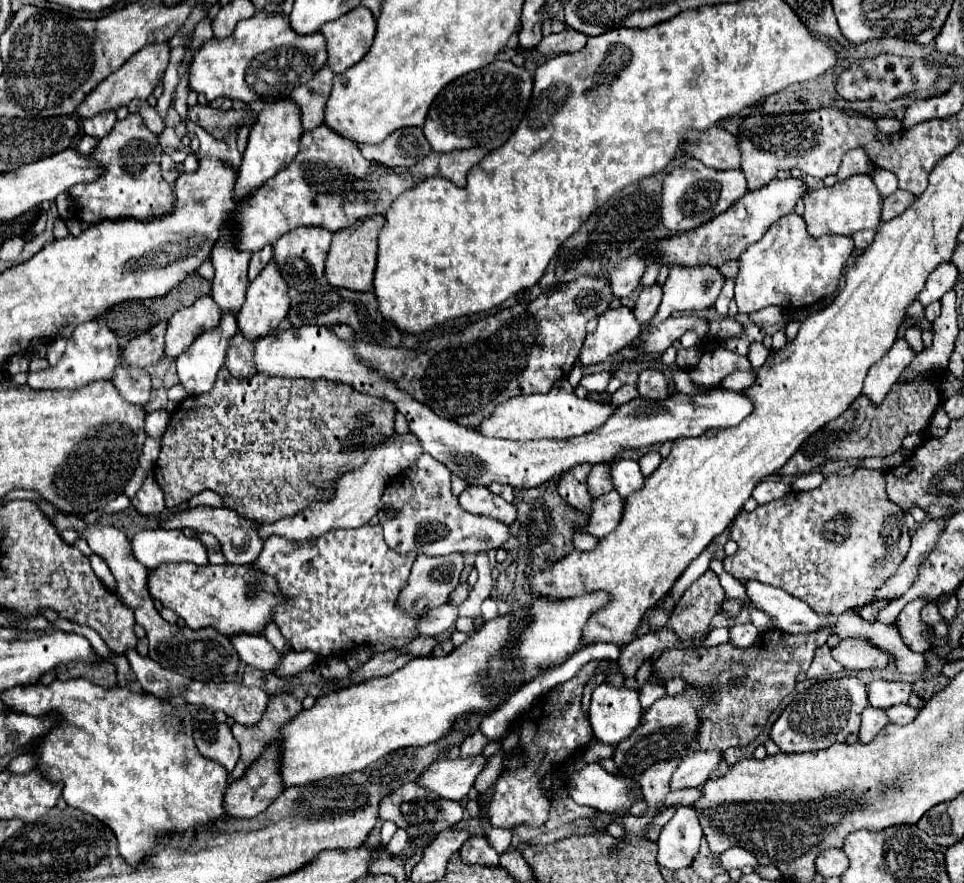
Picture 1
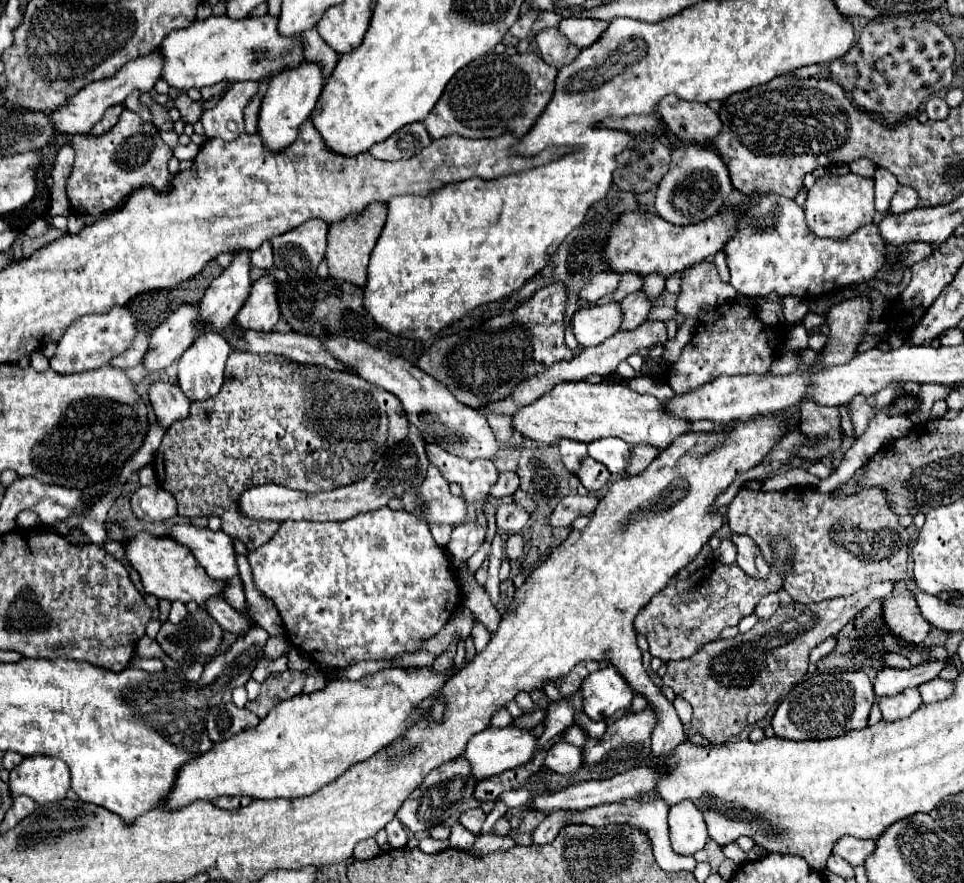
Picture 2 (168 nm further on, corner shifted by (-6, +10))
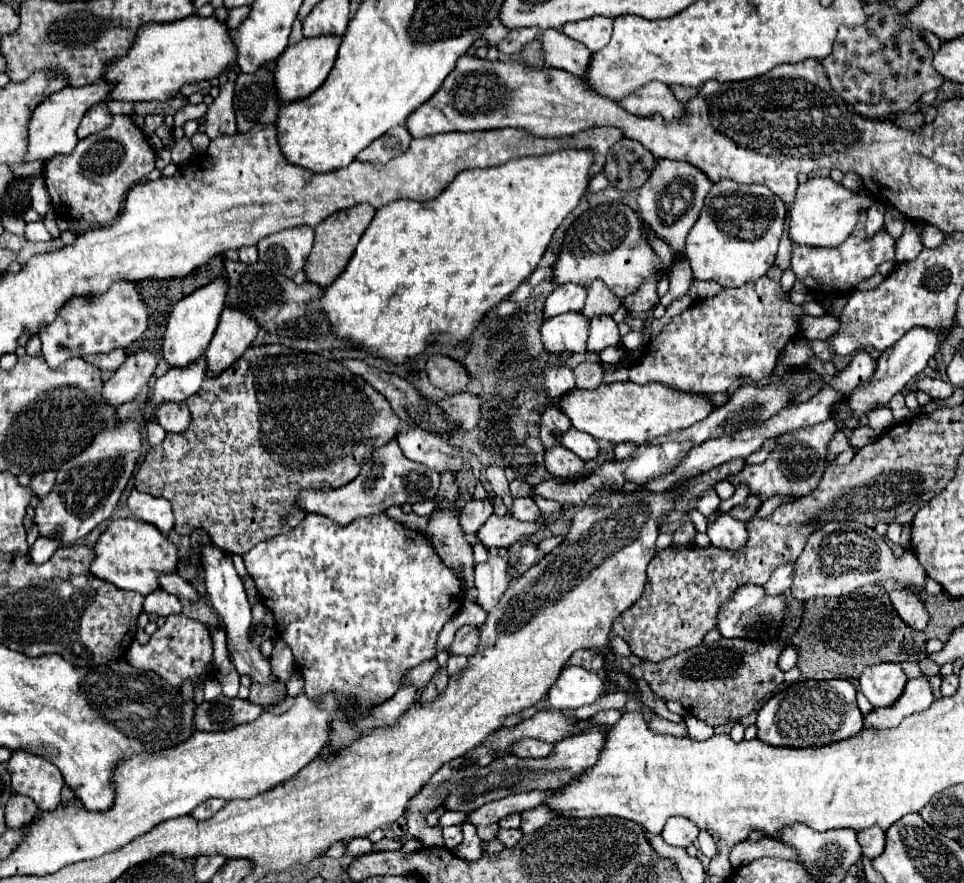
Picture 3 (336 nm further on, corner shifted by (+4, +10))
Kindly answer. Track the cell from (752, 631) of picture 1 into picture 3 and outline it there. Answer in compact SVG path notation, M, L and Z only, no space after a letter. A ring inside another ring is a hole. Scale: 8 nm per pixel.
M787 563L787 565L781 565L779 569L775 569L775 573L771 575L771 579L763 585L765 591L767 591L767 595L785 593L791 587L793 573L795 573L795 563Z

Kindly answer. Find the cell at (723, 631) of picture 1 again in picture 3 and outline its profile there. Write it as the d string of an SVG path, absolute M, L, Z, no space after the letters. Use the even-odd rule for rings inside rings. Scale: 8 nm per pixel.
M741 585L733 597L719 607L717 613L717 629L725 639L751 639L751 641L773 641L783 631L785 619L789 615L789 603L785 595L767 597L765 589L759 585Z

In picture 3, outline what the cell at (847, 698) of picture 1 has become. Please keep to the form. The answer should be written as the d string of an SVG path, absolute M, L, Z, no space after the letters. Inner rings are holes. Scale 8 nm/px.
M845 679L793 683L759 709L757 739L773 747L819 747L853 737L863 729L855 693L855 685Z

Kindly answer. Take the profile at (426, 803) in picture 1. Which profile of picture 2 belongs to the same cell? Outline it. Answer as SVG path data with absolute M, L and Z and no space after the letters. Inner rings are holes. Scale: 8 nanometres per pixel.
M461 757L433 769L433 773L429 777L425 777L425 781L409 795L409 799L405 799L405 803L401 805L401 809L397 809L397 819L411 829L413 833L423 833L429 831L437 825L453 825L455 817L459 813L459 807L473 795L473 777L469 771L469 763Z

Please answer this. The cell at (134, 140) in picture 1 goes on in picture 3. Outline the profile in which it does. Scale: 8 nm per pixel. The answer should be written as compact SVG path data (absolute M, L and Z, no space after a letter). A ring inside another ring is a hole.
M115 115L113 123L77 143L69 155L45 161L43 179L51 205L59 217L83 219L93 225L109 225L123 211L127 191L155 169L155 153L143 131L127 115Z

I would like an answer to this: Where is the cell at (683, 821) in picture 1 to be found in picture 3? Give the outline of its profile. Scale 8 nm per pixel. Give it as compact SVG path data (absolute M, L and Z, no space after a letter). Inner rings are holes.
M669 817L663 827L663 839L675 847L687 847L697 839L697 825L687 817Z

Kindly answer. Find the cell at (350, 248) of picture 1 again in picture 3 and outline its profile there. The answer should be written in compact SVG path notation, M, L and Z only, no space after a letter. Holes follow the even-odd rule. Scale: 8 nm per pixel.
M359 203L359 205L355 205L347 211L339 211L331 217L327 217L325 221L321 221L315 227L315 245L313 245L313 251L311 251L311 255L307 259L307 265L305 265L307 281L311 281L315 285L321 285L321 287L331 285L339 277L339 273L345 269L345 265L349 263L351 255L355 253L355 245L361 239L367 225L371 223L373 215L375 215L375 209L371 205Z

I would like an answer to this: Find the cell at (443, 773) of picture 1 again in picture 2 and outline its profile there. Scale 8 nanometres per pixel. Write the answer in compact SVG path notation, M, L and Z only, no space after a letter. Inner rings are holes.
M489 727L489 729L477 733L473 739L469 739L461 757L465 757L465 761L469 761L469 765L473 765L473 779L483 781L483 779L499 775L507 769L515 769L517 765L525 765L529 761L529 757L533 755L535 743L537 743L537 737L533 737L527 729Z

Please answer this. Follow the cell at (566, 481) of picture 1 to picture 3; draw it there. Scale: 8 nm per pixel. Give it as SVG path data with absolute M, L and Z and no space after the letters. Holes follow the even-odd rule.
M549 401L549 405L541 413L541 441L545 447L559 445L559 435L565 433L571 427L571 421L567 421L565 413L555 405L555 401Z

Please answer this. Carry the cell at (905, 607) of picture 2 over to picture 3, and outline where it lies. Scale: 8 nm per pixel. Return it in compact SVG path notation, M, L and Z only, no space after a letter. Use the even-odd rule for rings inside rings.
M895 589L889 593L889 597L891 597L895 611L909 627L919 629L919 631L923 631L927 627L929 613L925 609L923 597L915 597L915 593L911 593L911 589Z

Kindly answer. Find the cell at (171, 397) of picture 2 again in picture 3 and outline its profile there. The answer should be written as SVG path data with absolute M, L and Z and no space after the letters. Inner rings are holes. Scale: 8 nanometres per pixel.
M163 403L157 411L157 421L165 431L185 433L191 423L191 413L185 403Z

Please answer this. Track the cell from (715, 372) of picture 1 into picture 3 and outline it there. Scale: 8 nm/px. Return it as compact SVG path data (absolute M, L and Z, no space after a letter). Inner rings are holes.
M761 277L751 285L743 285L739 289L723 287L717 295L705 297L699 303L691 305L681 315L673 317L661 333L645 345L645 353L641 361L629 367L629 381L633 383L665 383L669 387L689 391L689 393L725 393L733 381L741 375L759 381L771 375L779 353L785 349L789 339L799 333L799 323L807 313L801 305L795 305L789 299L789 291L781 287L781 283Z

